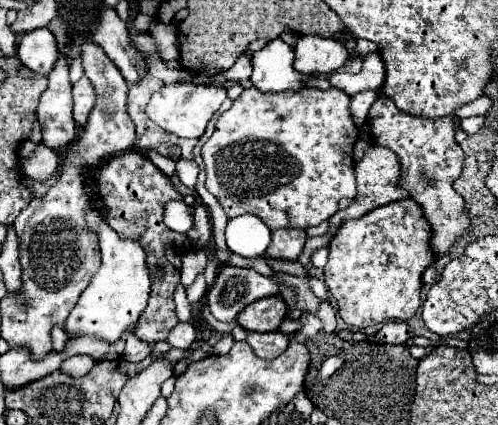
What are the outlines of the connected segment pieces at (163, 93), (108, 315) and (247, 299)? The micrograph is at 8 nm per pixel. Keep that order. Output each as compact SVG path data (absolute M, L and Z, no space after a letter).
M172 83L162 87L158 93L152 95L146 115L160 125L162 129L178 135L178 137L202 137L210 117L218 111L218 107L226 99L226 89L214 85L196 85L196 83Z
M86 209L86 225L98 237L98 245L102 251L102 265L98 273L92 277L90 285L80 295L76 309L68 315L64 323L64 331L70 337L98 337L106 343L116 343L124 337L124 333L134 327L146 309L150 295L150 277L146 269L146 253L144 249L130 239L120 239L102 219L102 215L94 209Z
M224 265L206 301L218 321L234 321L246 305L278 293L280 289L274 277L260 275L254 269Z

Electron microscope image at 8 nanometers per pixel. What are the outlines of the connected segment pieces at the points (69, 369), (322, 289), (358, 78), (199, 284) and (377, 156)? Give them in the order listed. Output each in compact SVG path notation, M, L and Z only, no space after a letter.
M80 355L80 357L70 357L66 363L62 363L60 371L66 373L66 375L72 375L72 377L80 377L82 373L90 371L94 367L94 359L90 355Z
M310 277L310 286L314 294L321 299L322 301L329 302L330 297L328 294L327 287L323 280L313 277Z
M370 53L364 57L360 73L332 73L328 81L332 87L340 87L348 95L356 95L366 89L378 89L384 83L384 63L378 53Z
M200 273L200 275L196 277L196 281L186 289L186 295L188 295L188 301L190 301L190 303L204 299L204 295L206 295L206 279L204 279L202 273Z
M378 145L368 147L366 153L364 153L364 157L362 157L362 161L356 163L354 171L356 171L356 189L358 189L356 197L352 199L352 203L350 203L348 209L338 211L334 217L330 217L330 229L328 229L326 235L306 239L304 251L302 251L302 255L298 257L298 262L302 263L304 267L310 265L310 255L312 255L318 247L326 247L326 245L330 243L330 239L336 235L336 231L340 229L340 225L342 225L344 221L360 219L362 215L366 215L368 211L372 211L372 209L376 209L376 207L388 205L388 203L392 203L392 201L408 199L408 193L400 191L400 187L396 185L396 183L398 183L398 175L400 175L400 163L398 163L396 153L392 153L390 149L382 149L382 147L378 147Z

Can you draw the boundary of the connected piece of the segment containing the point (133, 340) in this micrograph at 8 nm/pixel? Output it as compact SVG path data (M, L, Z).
M128 337L126 339L126 349L124 349L124 359L132 361L132 363L140 363L142 359L146 359L150 355L152 347L144 345L138 337Z

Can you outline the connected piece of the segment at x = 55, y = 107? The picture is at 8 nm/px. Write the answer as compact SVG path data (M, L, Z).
M60 53L54 69L48 75L48 89L40 97L38 121L42 127L42 141L50 149L66 147L76 133L72 117L72 83L68 57Z

